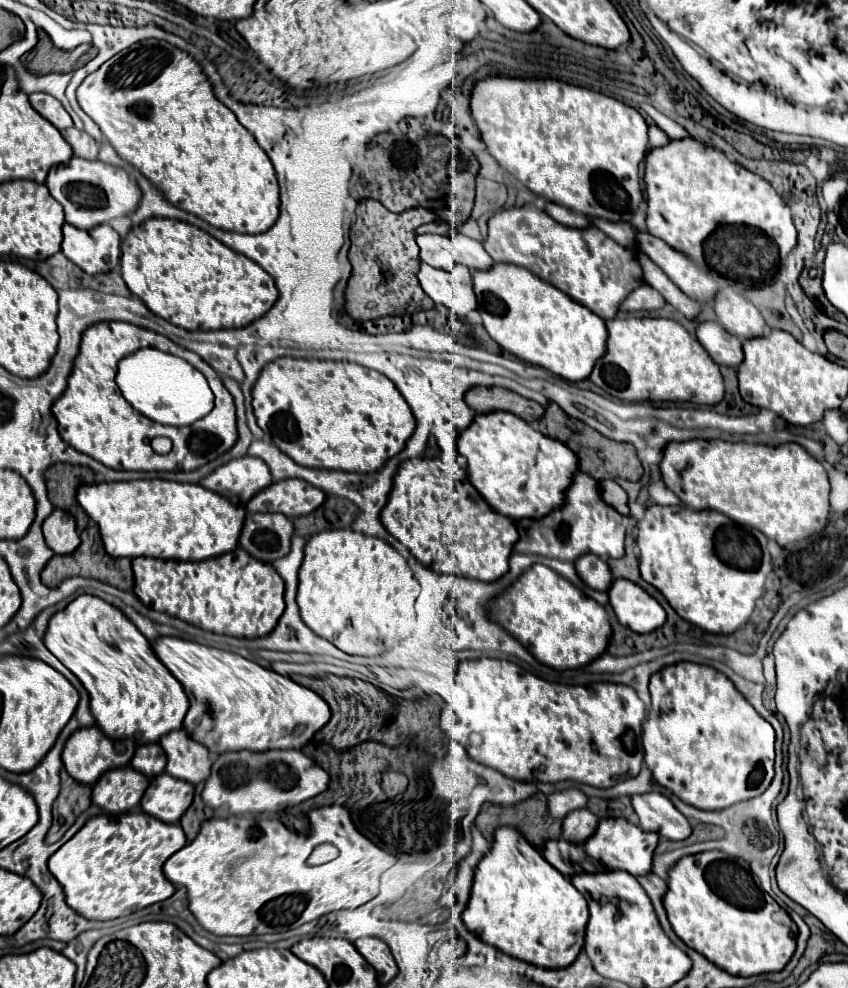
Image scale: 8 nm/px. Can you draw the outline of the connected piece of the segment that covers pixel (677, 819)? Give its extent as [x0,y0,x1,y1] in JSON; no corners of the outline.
[631,793,691,841]

